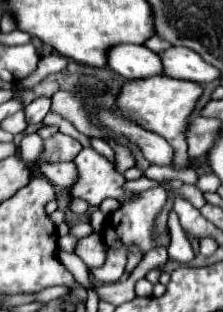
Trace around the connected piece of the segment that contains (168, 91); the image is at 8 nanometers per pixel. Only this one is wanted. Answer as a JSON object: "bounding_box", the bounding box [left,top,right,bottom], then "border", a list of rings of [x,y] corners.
{"bounding_box":[119,74,203,169],"border":[[[161,74],[161,76],[127,82],[119,94],[119,110],[125,114],[125,118],[133,120],[135,124],[143,126],[145,130],[163,136],[175,148],[173,169],[181,169],[187,165],[187,160],[189,160],[187,124],[191,122],[201,96],[203,96],[201,84],[195,84],[189,80],[177,80],[177,78]]]}

